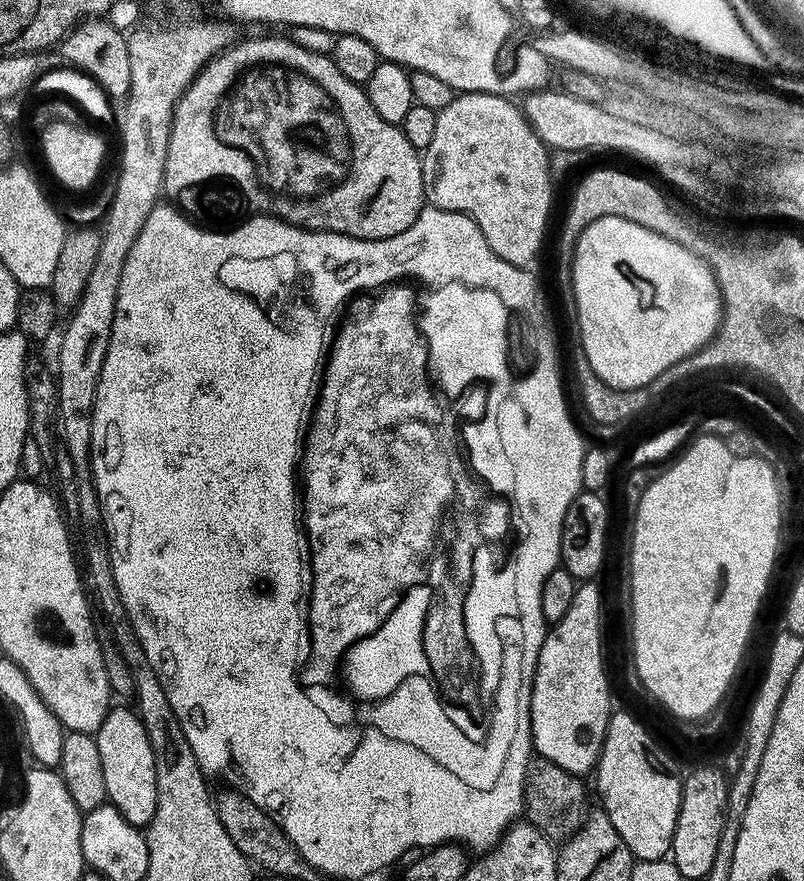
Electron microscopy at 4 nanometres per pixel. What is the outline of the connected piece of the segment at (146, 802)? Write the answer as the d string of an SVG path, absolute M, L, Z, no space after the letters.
M109 707L102 726L94 734L98 755L102 758L102 775L106 777L108 800L132 824L146 826L156 809L156 767L146 726L131 707Z

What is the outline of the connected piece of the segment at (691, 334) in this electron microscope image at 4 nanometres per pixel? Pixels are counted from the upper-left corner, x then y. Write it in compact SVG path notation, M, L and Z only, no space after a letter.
M602 217L592 224L586 226L583 233L577 238L576 251L573 262L573 299L575 300L574 314L576 314L576 324L580 327L579 347L585 352L585 359L590 362L594 374L609 387L617 390L629 390L636 388L647 389L652 379L657 378L664 370L674 366L675 363L682 362L688 356L696 354L701 348L711 343L716 332L720 328L723 318L724 304L720 295L719 282L716 280L712 268L707 261L696 254L686 250L685 246L680 246L670 238L663 237L646 226L639 225L638 222L628 221L622 217Z

